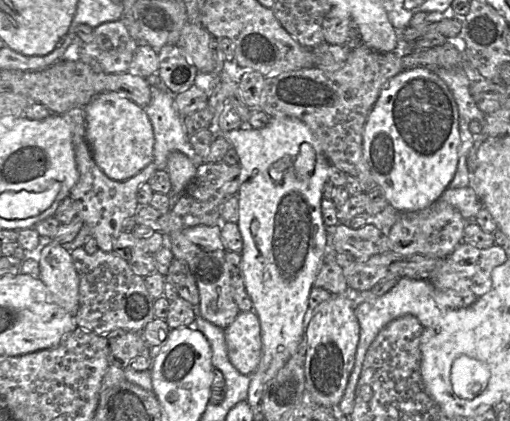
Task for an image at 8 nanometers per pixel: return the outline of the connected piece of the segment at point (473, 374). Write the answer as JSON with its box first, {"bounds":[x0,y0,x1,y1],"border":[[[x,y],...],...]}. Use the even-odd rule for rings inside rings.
{"bounds":[451,355,490,399],"border":[[[467,355],[453,362],[451,383],[454,392],[461,398],[473,399],[482,393],[488,384],[490,370],[487,365]]]}

